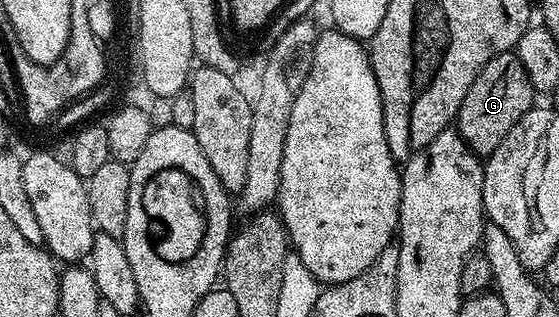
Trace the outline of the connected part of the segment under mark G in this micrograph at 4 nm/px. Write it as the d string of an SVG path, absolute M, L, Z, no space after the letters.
M516 53L500 54L487 60L487 64L483 64L479 76L475 76L475 84L471 84L471 88L467 88L467 96L463 96L463 104L455 119L455 129L474 154L488 156L495 152L495 148L499 148L499 144L503 144L507 132L511 132L511 128L515 128L515 124L519 124L521 117L528 110L533 109L534 105L533 85L527 72L523 72L523 64L519 64Z

